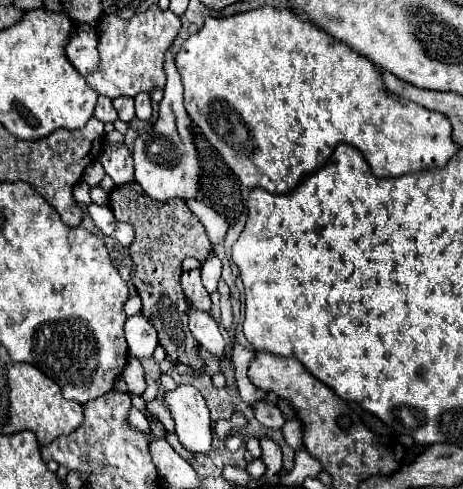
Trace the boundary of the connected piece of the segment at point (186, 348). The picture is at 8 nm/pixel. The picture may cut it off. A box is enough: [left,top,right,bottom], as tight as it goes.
[109,181,211,371]

